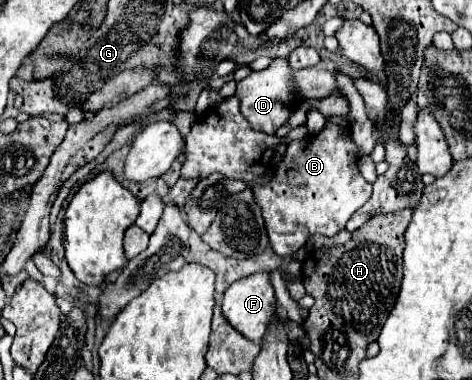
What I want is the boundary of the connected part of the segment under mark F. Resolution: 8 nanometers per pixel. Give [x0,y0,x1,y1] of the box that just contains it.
[223,271,277,341]

